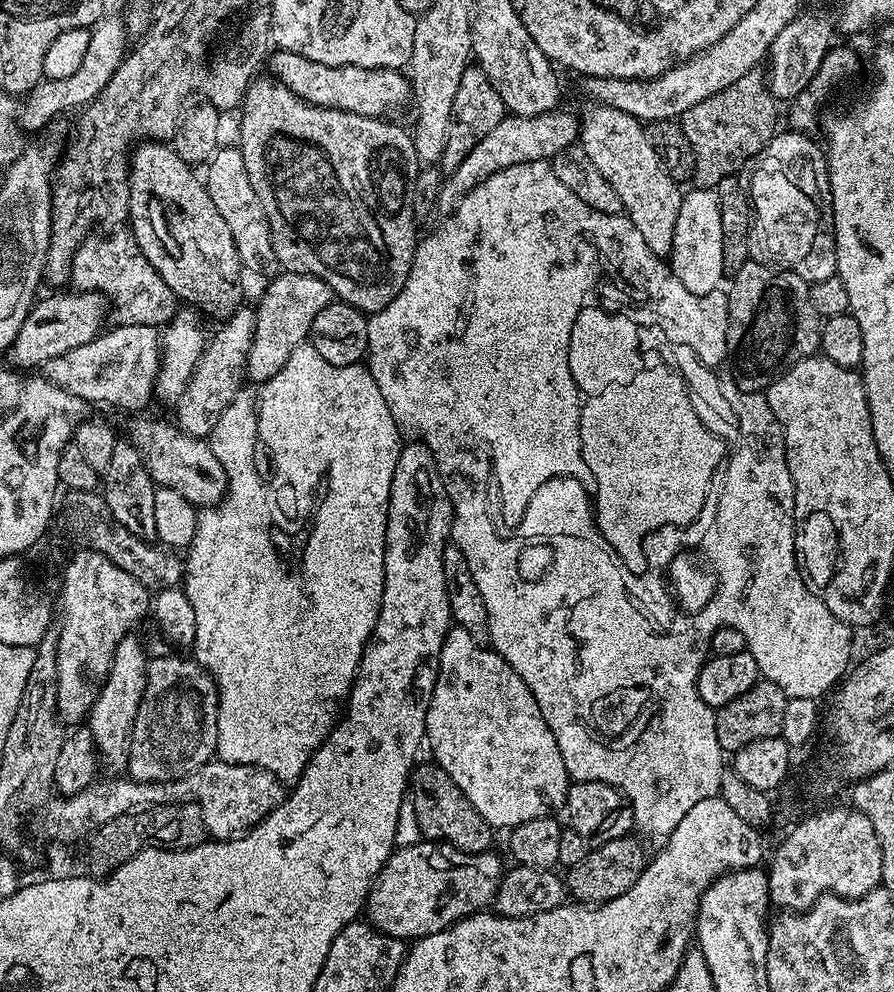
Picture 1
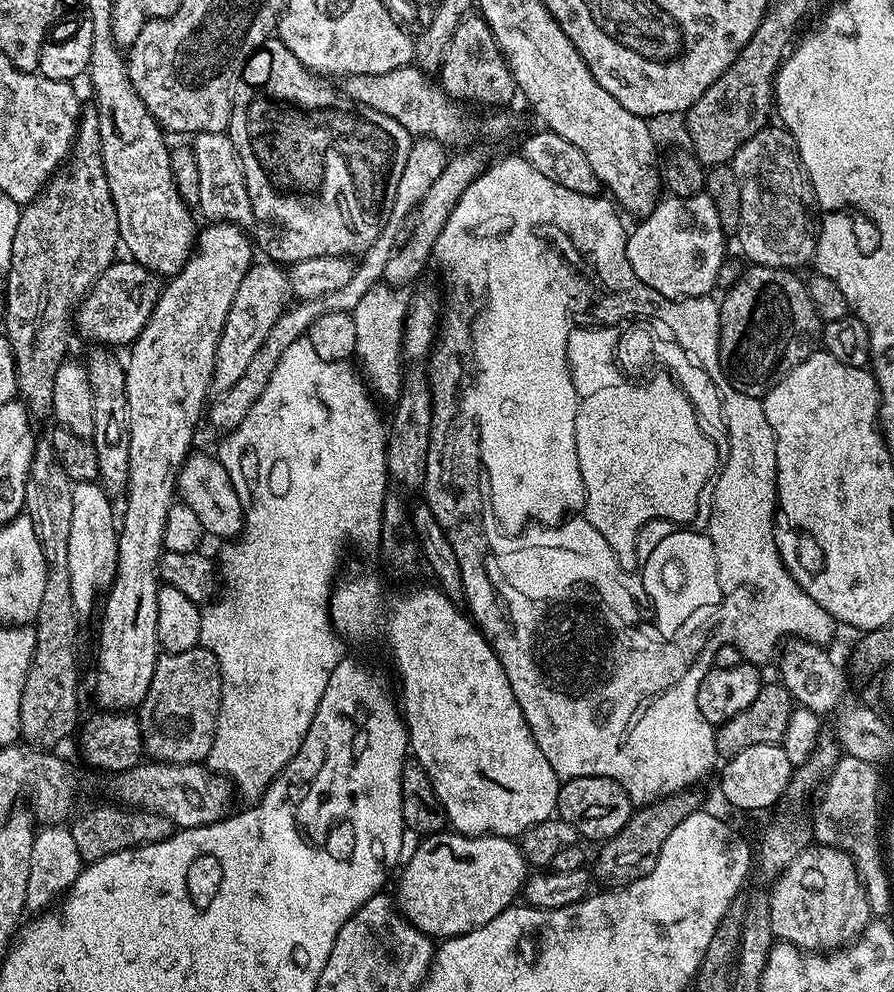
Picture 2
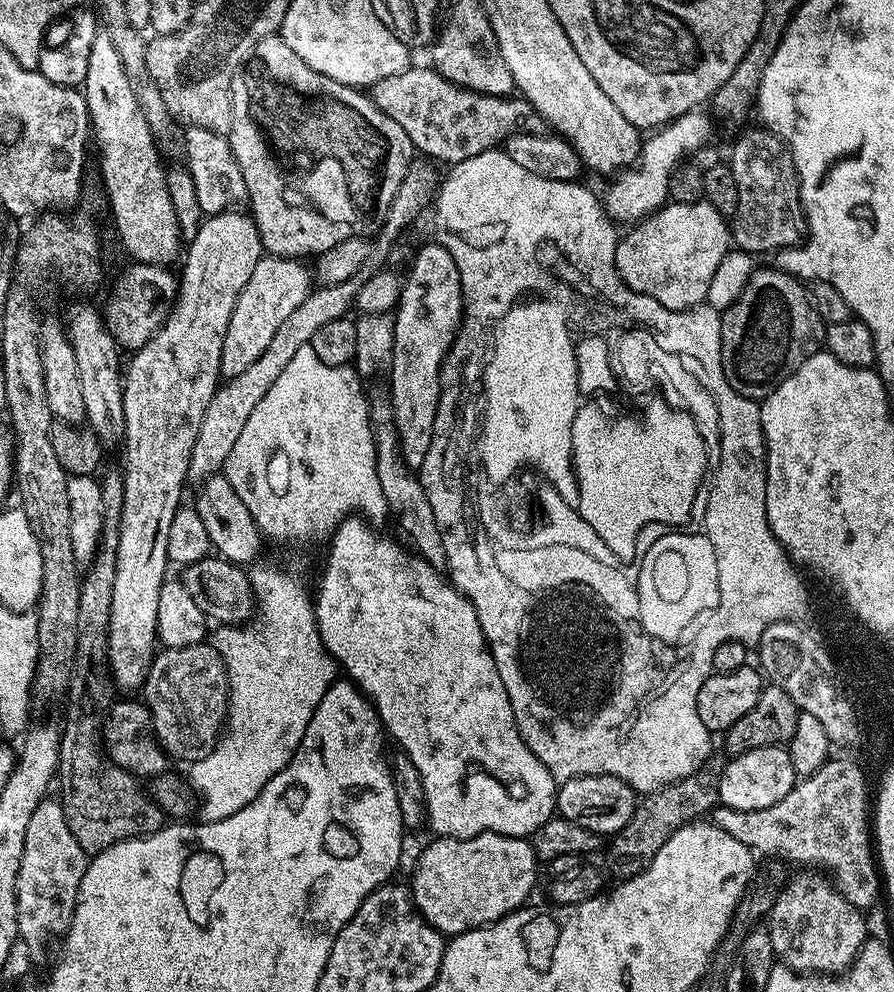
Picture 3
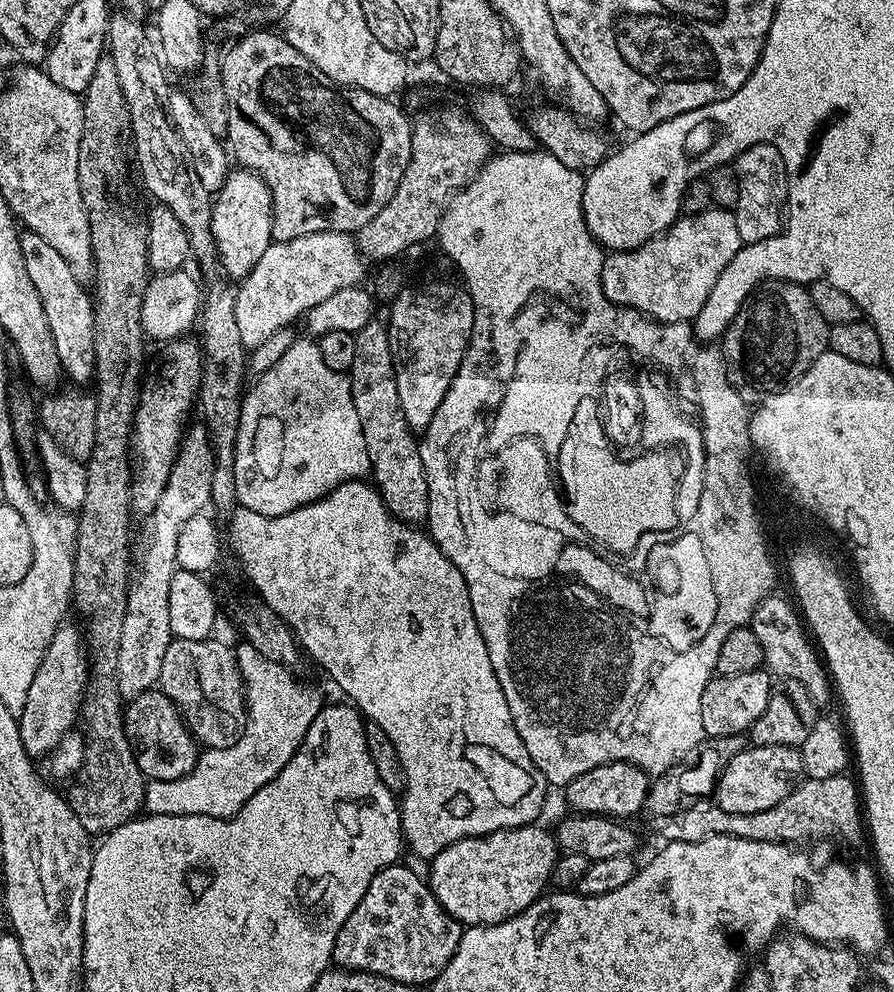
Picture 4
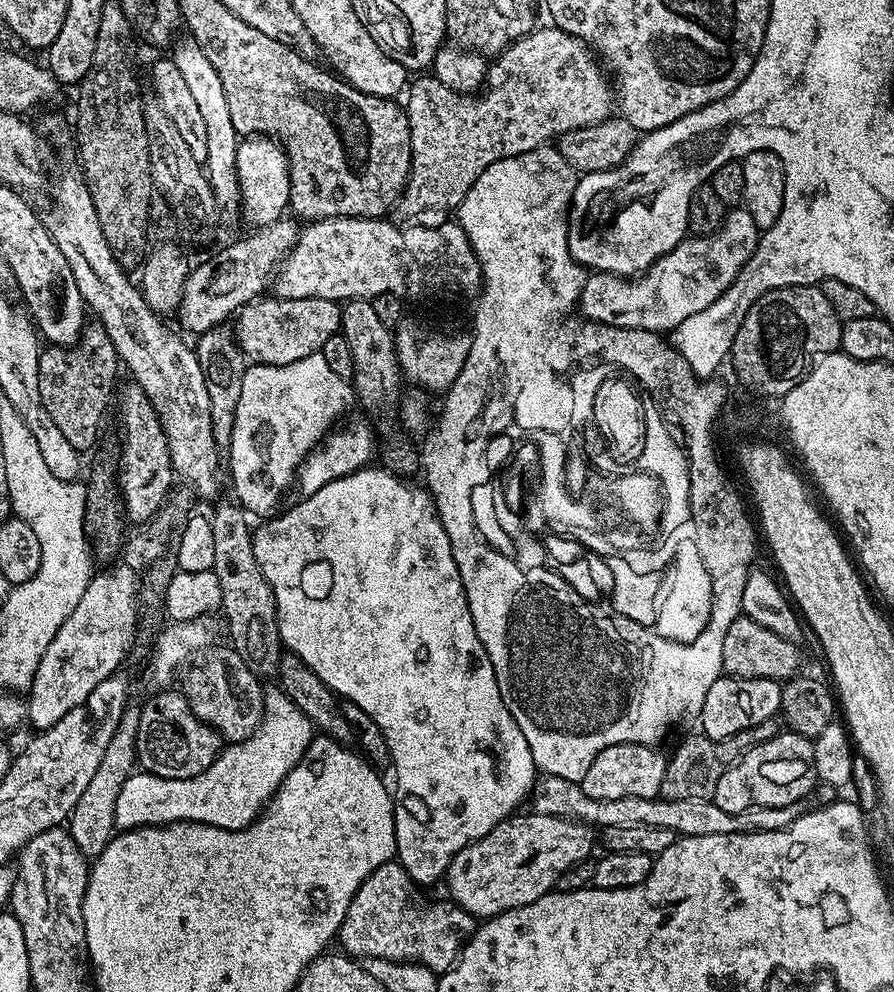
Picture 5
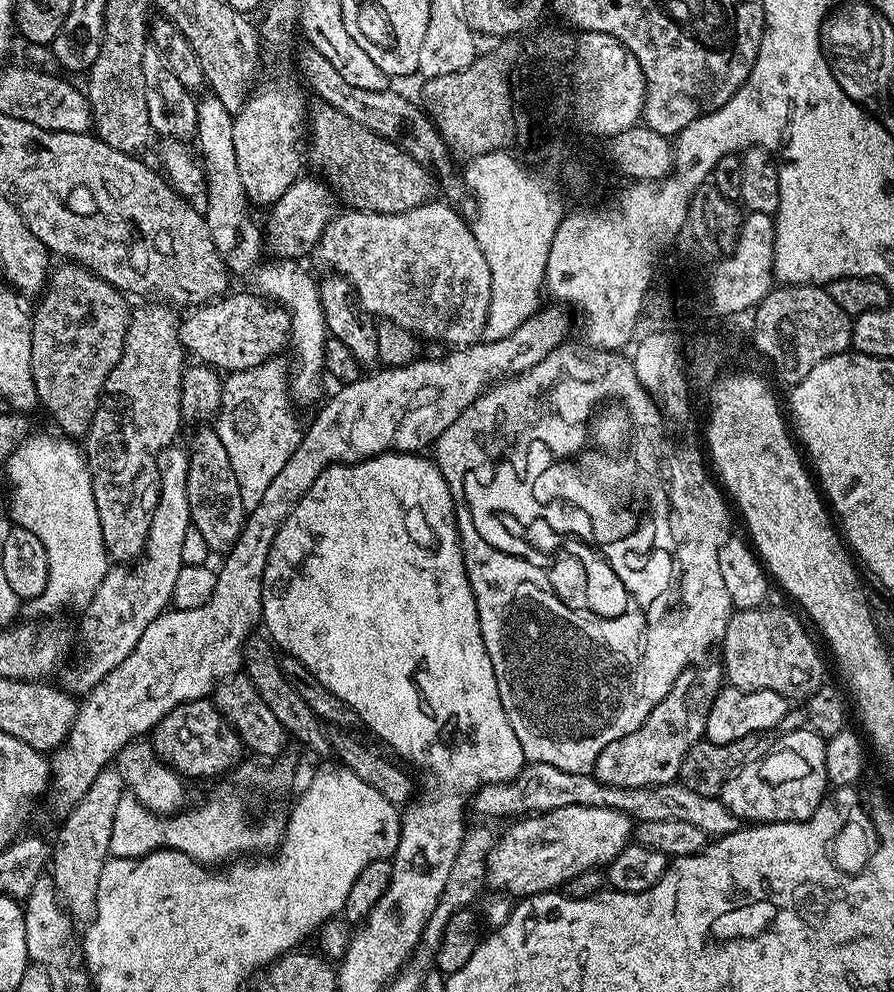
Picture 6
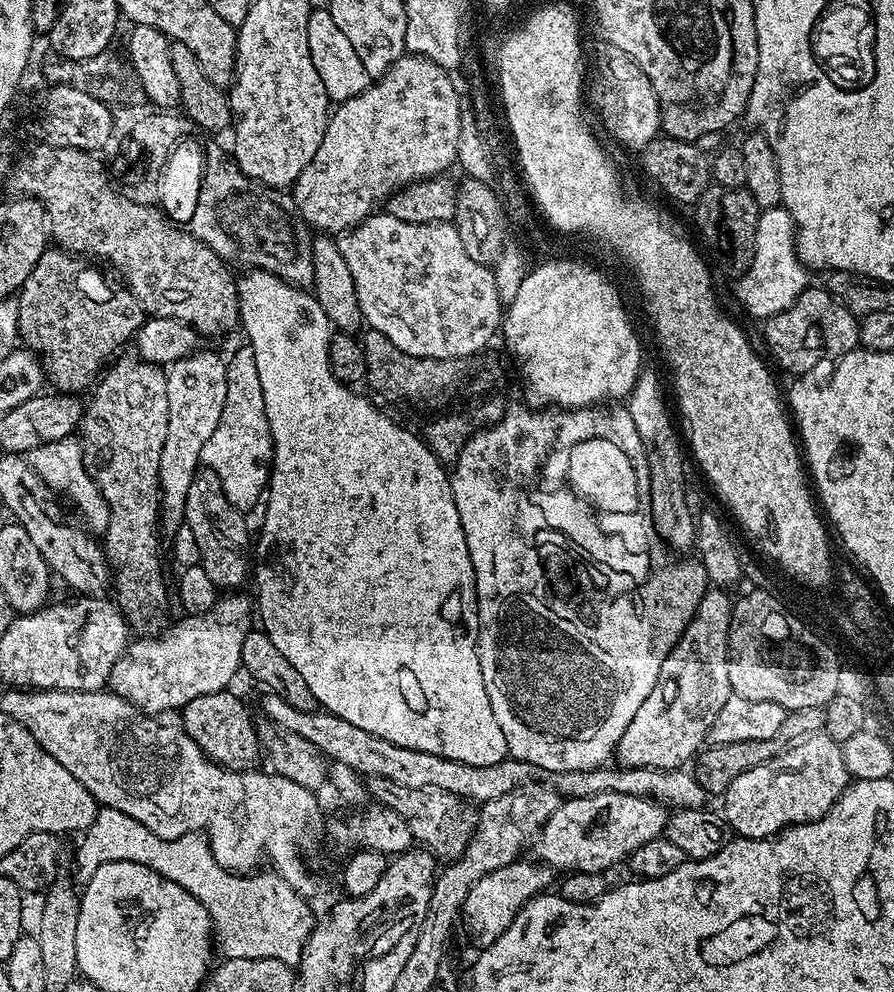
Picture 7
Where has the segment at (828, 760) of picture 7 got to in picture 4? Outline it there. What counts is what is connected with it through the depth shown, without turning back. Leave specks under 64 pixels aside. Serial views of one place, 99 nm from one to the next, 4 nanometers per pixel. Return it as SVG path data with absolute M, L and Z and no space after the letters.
M749 746L736 756L728 756L716 780L714 803L730 814L754 814L778 806L805 779L799 751L786 746Z

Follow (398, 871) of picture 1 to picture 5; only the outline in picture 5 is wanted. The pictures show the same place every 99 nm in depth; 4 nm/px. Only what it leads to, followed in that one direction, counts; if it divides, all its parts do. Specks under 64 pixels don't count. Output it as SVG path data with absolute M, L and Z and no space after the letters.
M533 811L530 816L513 814L502 821L490 834L472 841L448 864L446 881L447 895L464 907L470 915L477 918L500 916L506 910L514 910L518 906L526 906L546 893L555 889L558 874L570 870L578 862L589 859L592 853L593 829L579 820L567 820L564 816L547 816Z

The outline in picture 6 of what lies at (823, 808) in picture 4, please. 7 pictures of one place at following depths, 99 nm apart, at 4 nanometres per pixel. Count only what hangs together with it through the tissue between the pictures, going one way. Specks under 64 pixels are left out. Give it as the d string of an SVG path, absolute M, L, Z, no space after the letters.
M527 763L524 768L513 779L506 783L488 783L480 785L470 800L470 806L484 816L512 816L508 818L520 818L525 815L537 812L549 812L558 810L562 806L602 806L608 810L618 810L631 816L633 821L658 822L665 818L675 818L681 822L691 822L698 826L709 838L719 838L736 831L741 827L742 821L735 816L721 800L715 796L706 794L694 794L685 784L673 782L671 784L659 784L649 788L623 788L622 786L606 786L602 781L597 780L595 775L583 772L582 774L570 774L566 770L558 770L558 766L551 766L550 763Z

